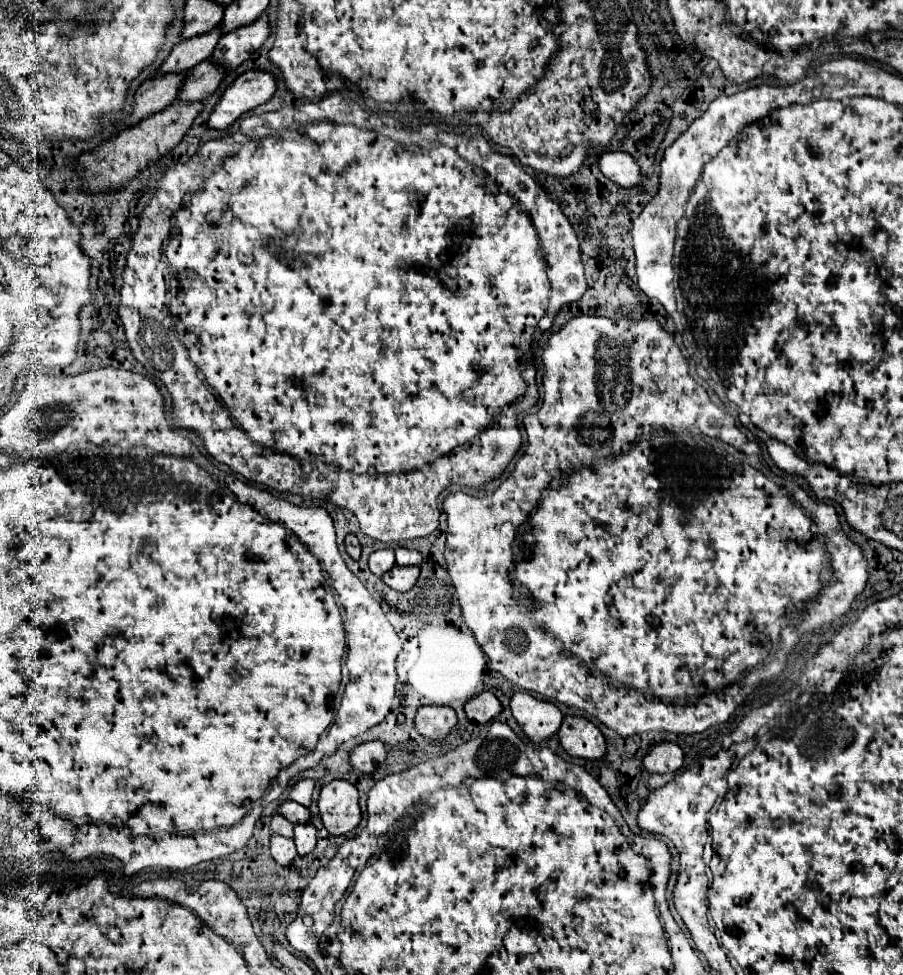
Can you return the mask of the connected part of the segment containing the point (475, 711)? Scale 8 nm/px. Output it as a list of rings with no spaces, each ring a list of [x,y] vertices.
[[[481,692],[479,696],[471,698],[465,704],[465,714],[469,720],[477,722],[477,724],[487,724],[493,718],[497,718],[501,714],[501,704],[499,700],[491,694],[491,692]]]

